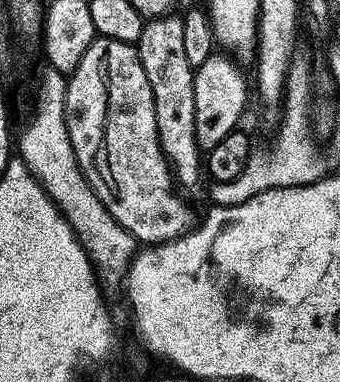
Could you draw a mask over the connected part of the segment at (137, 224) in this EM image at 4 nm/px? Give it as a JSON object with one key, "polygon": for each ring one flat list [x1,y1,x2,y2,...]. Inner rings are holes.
{"polygon":[[99,35,92,40,90,47,86,47,86,55,82,55,82,63,78,63,76,70,67,78,64,118,82,175,98,199,104,201,106,211,114,215,118,224,126,227,131,237,153,246,177,241,192,232,192,213,187,203,172,190,174,174,160,146,154,95,146,80,146,71,142,71,142,59,138,59,135,45]]}

